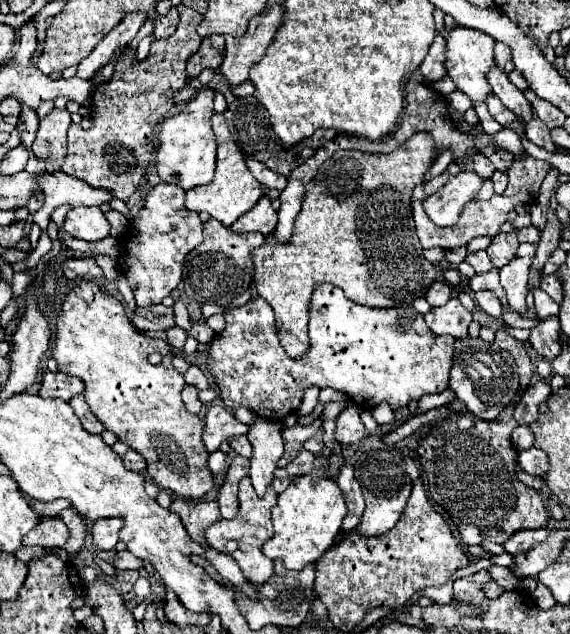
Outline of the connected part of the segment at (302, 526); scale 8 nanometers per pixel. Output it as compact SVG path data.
M300 476L278 494L278 504L272 508L274 536L262 546L268 558L280 558L288 570L302 570L306 564L314 564L340 534L340 524L346 516L344 496L336 482L318 476Z

